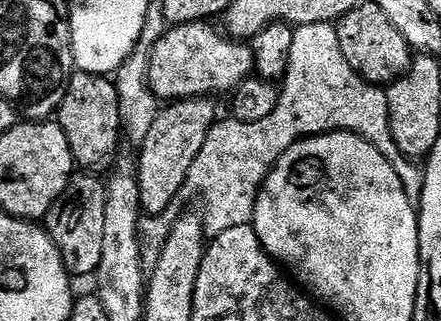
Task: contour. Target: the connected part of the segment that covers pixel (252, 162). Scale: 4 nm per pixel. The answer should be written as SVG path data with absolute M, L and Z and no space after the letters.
M312 23L311 25L297 26L294 29L288 71L280 82L278 105L272 111L272 115L268 115L268 119L260 119L260 123L240 123L233 119L219 120L208 131L200 155L196 159L196 163L192 163L192 171L188 171L185 192L187 194L202 193L202 201L206 204L204 224L207 238L217 237L219 233L228 231L228 227L240 227L253 222L256 199L262 189L262 184L266 182L266 177L274 168L274 164L296 142L305 141L308 137L318 137L322 133L336 132L355 133L357 137L362 137L368 143L372 143L376 147L376 151L380 151L380 155L384 155L388 159L388 163L392 163L396 175L400 175L408 199L415 203L421 202L424 191L424 173L419 166L418 169L414 166L417 164L411 158L405 157L401 153L392 139L386 89L369 85L360 74L352 71L348 59L344 59L344 51L340 51L338 31L333 24Z

